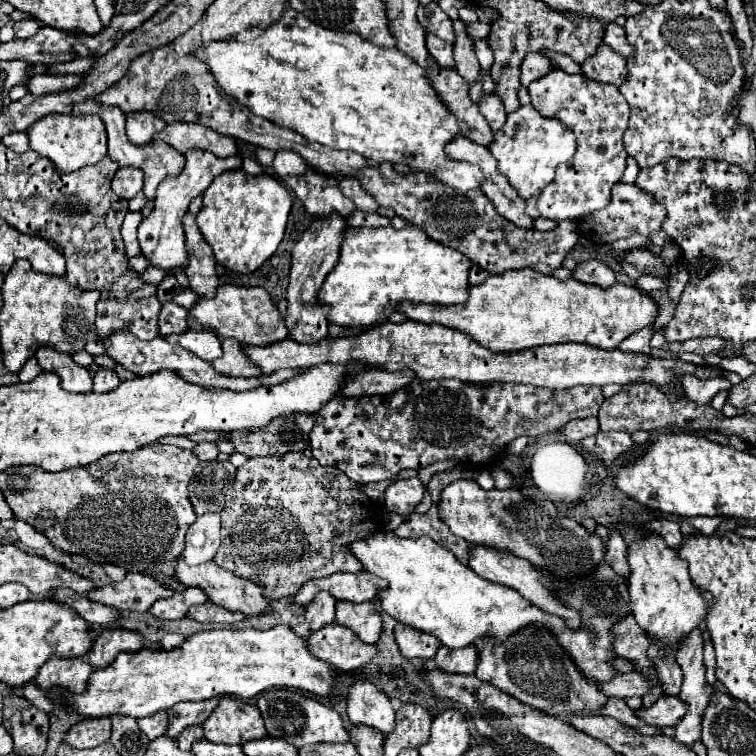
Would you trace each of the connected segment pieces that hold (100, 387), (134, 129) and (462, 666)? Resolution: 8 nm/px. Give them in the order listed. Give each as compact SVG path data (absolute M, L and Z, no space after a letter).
M98 369L94 375L94 393L106 393L106 391L114 391L114 387L118 387L120 379L116 375L116 371L112 369Z
M134 113L126 117L126 135L130 143L138 147L146 147L146 143L152 143L154 135L162 131L162 127L166 127L166 123L150 113Z
M470 645L470 647L462 647L462 649L454 649L450 651L448 647L440 647L434 663L438 669L448 671L448 673L474 673L476 665L478 665L478 647Z

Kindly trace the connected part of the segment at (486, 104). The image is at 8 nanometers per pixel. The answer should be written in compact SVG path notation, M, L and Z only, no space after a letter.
M484 93L484 97L478 101L478 109L490 123L492 131L498 131L506 121L506 111L502 107L502 101L494 93Z

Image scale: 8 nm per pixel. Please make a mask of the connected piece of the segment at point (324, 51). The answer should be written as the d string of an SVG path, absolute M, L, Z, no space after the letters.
M286 9L274 27L264 31L246 29L228 41L206 43L198 49L198 57L208 63L218 85L254 115L292 129L314 143L330 149L356 151L372 163L402 163L414 171L426 171L458 191L478 189L482 183L482 171L478 167L450 159L444 151L446 143L466 133L466 127L446 109L446 103L434 91L424 69L398 49L374 47L354 33L322 29L302 13Z

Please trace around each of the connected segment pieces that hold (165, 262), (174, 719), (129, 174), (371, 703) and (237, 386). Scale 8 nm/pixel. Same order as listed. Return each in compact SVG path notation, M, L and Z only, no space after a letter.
M190 151L186 153L186 165L182 169L182 173L178 177L170 177L164 179L158 185L158 195L154 201L154 209L152 213L142 221L142 225L138 227L138 241L140 241L140 249L142 255L146 257L148 265L158 267L162 271L166 271L166 275L174 275L174 269L186 267L186 247L184 247L184 229L182 229L182 217L188 211L188 205L194 197L198 197L200 193L206 191L206 187L210 187L210 183L214 181L216 175L220 175L222 171L230 171L230 169L240 169L242 159L240 157L226 157L220 159L208 151Z
M218 697L210 701L202 701L202 703L178 703L170 707L166 737L176 739L184 731L184 727L202 725L206 717L212 713L212 709L216 707L216 703L218 703Z
M122 167L116 171L110 187L116 195L132 199L142 189L142 171L136 167Z
M356 681L348 695L348 717L352 725L368 725L388 735L394 731L394 709L390 699L370 681Z
M118 331L110 337L106 337L102 343L106 347L106 355L110 355L116 363L124 365L128 371L132 371L140 377L142 375L154 375L156 371L162 371L162 369L170 369L170 371L176 371L188 383L202 385L202 387L246 391L246 389L254 389L254 387L262 387L262 385L276 385L276 383L282 383L286 379L292 379L292 375L296 375L296 373L302 373L302 369L282 369L282 371L276 371L272 375L262 375L262 377L252 377L252 379L226 377L226 375L218 375L218 371L214 371L214 367L210 363L206 363L204 359L190 355L190 351L182 351L182 347L178 347L178 345L170 345L168 341L164 341L164 337L156 337L152 341L140 341L136 335L130 335L130 331Z

